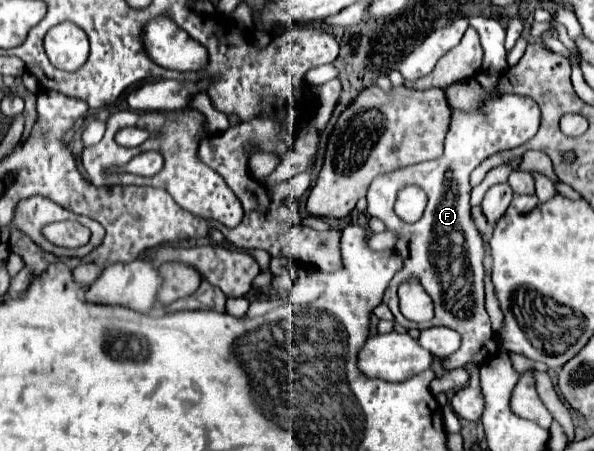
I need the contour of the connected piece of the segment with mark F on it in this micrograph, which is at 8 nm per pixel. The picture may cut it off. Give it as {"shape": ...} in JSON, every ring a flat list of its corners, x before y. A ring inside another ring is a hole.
{"shape":[[517,95,485,99,479,109,453,111,451,125,445,137,445,151,441,159,417,163,417,165,381,175,371,183,367,191,367,203,369,203,367,213,381,219,387,231,399,235,395,251,403,259,403,267,391,279,382,301,387,303,393,313,395,323,403,325,405,329,411,329,415,327,415,323,407,321,399,312,397,287,401,281,405,281,411,275,423,281,425,291,429,293,435,305,435,317,425,325,427,327,443,325,443,327,455,329,461,335,459,351,455,351,453,355,441,361,445,371,463,367,467,363,483,365,497,351,497,337,495,337,495,331,491,329,491,321,485,311,485,291,483,291,485,245,471,217,469,175,489,155,497,151,521,147,523,143,533,139,535,133,539,131,539,119,541,119,539,105,531,97,517,97],[411,183,419,185,429,199,425,213,417,223,405,223,393,211,399,189]]}

